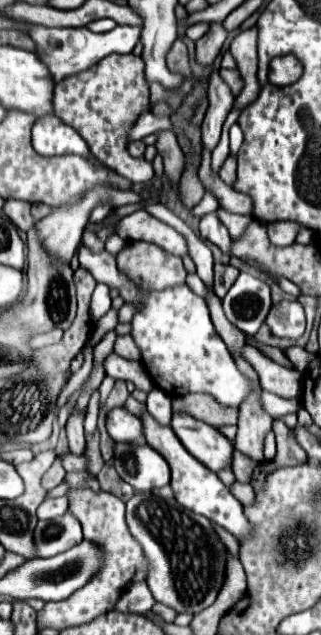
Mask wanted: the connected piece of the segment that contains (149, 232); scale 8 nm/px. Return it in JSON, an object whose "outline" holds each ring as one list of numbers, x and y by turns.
{"outline":[[144,209,122,217,116,223,116,233,124,241,148,241,148,243,160,245,164,251,170,251,180,257,184,253,188,253,184,237,170,225,166,225,160,219,146,213]]}

